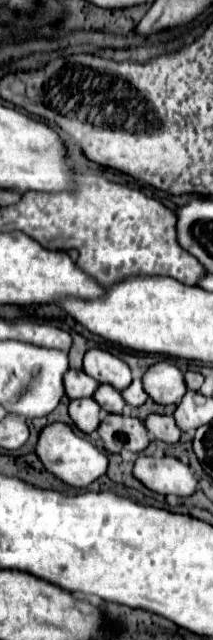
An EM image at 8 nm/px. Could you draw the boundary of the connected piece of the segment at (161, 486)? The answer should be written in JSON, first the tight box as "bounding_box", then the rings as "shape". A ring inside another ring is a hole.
{"bounding_box":[132,455,196,497],"shape":[[[138,455],[132,475],[150,491],[160,495],[188,497],[196,491],[196,479],[176,457],[146,457]]]}

